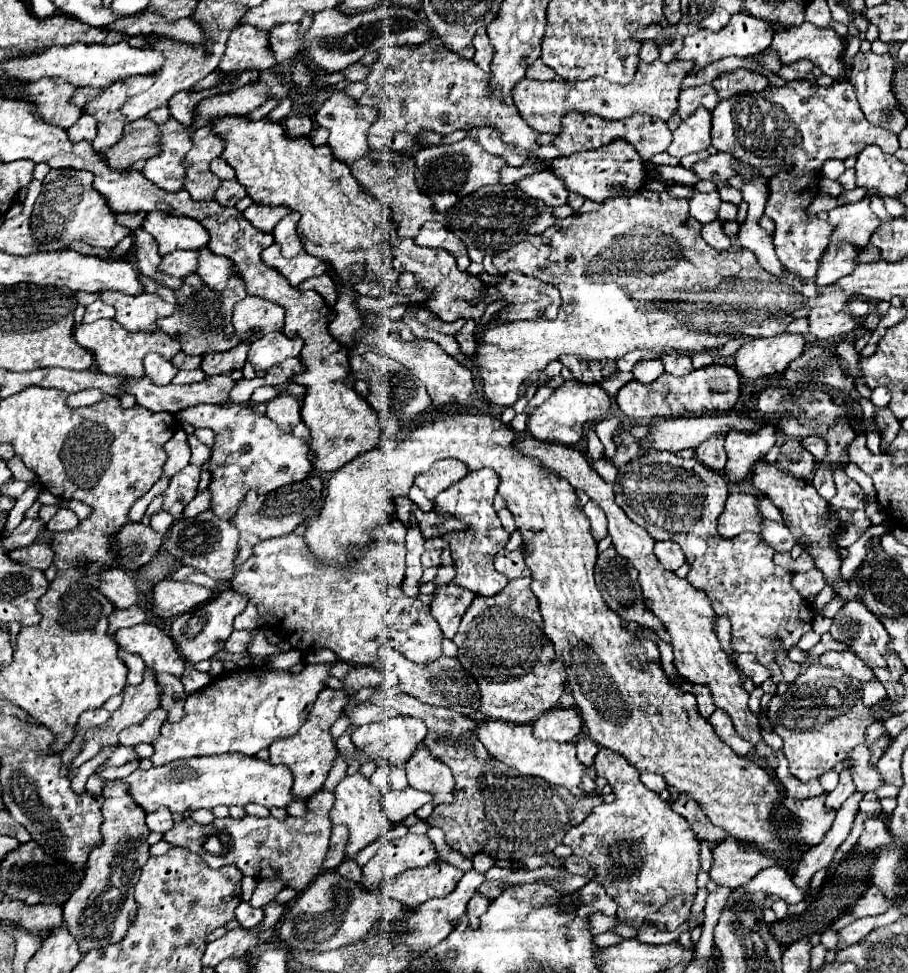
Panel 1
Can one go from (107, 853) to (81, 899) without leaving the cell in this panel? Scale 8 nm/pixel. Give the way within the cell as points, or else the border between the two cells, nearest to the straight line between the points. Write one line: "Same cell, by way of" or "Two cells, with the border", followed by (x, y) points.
Same cell, by way of (100, 876)

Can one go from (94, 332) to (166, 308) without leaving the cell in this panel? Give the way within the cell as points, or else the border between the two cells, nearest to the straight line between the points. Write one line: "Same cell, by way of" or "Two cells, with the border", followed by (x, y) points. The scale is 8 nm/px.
Two cells, with the border (115, 318), (115, 321), (117, 321), (119, 325), (126, 327), (129, 331), (142, 331), (145, 333), (154, 333), (159, 332), (160, 330)

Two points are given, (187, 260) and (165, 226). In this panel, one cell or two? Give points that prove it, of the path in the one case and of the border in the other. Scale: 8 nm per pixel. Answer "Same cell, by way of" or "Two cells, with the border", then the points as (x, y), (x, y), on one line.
Two cells, with the border (162, 256), (167, 256), (169, 255), (169, 253), (174, 253), (178, 250), (198, 251)

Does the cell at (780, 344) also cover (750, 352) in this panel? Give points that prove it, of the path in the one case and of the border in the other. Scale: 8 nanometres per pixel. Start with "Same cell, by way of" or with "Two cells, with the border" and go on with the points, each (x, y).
Same cell, by way of (766, 353)

